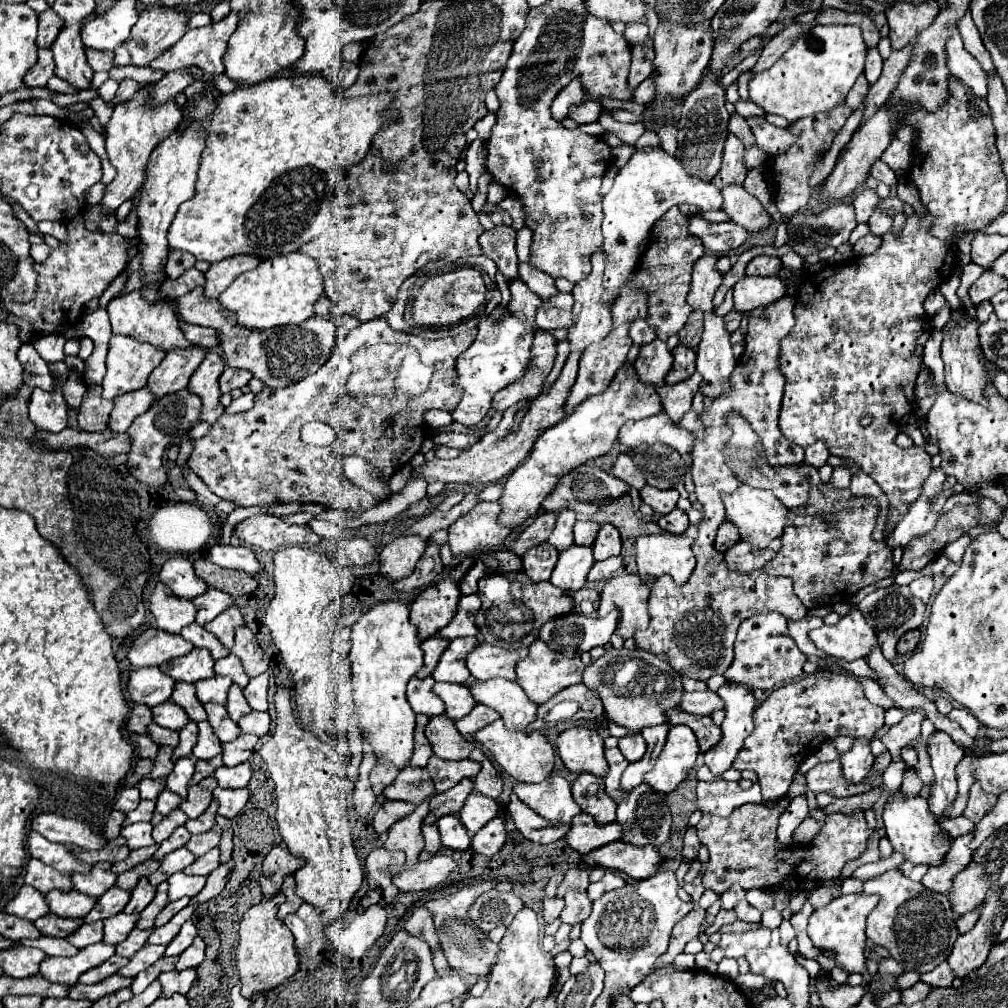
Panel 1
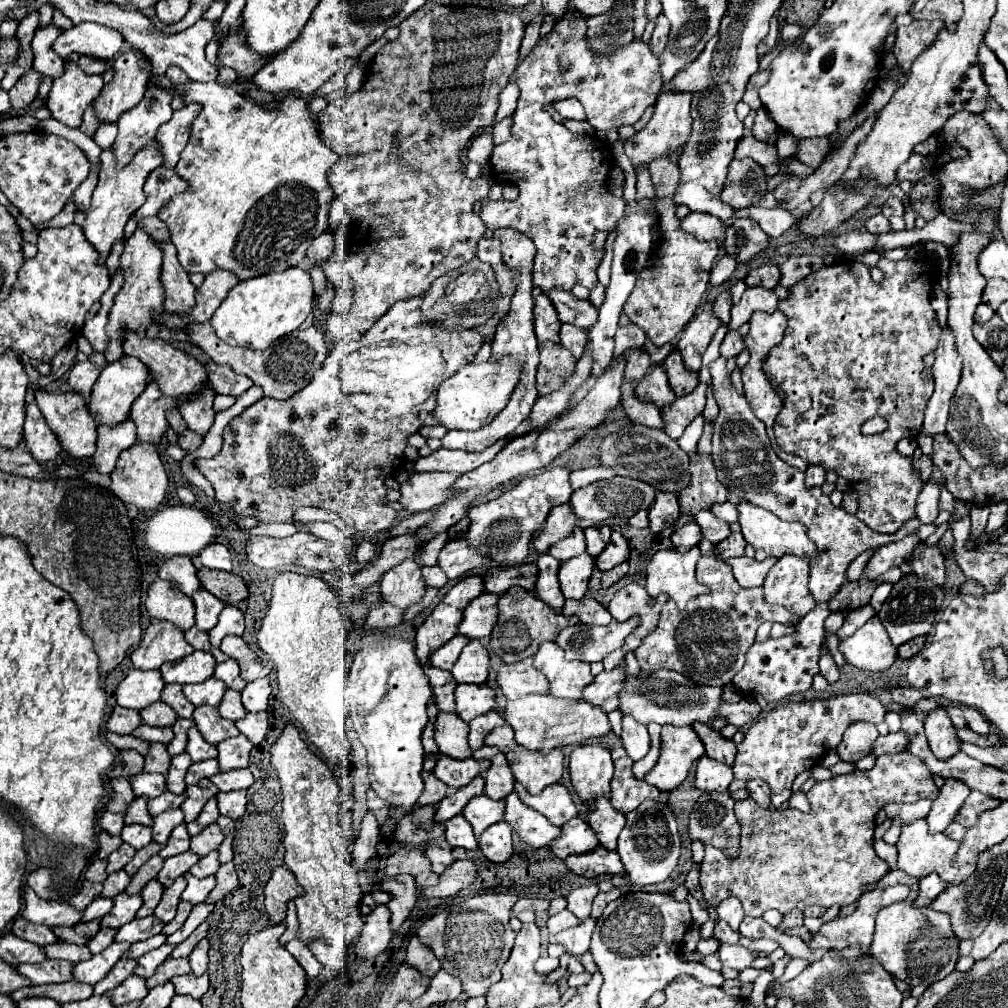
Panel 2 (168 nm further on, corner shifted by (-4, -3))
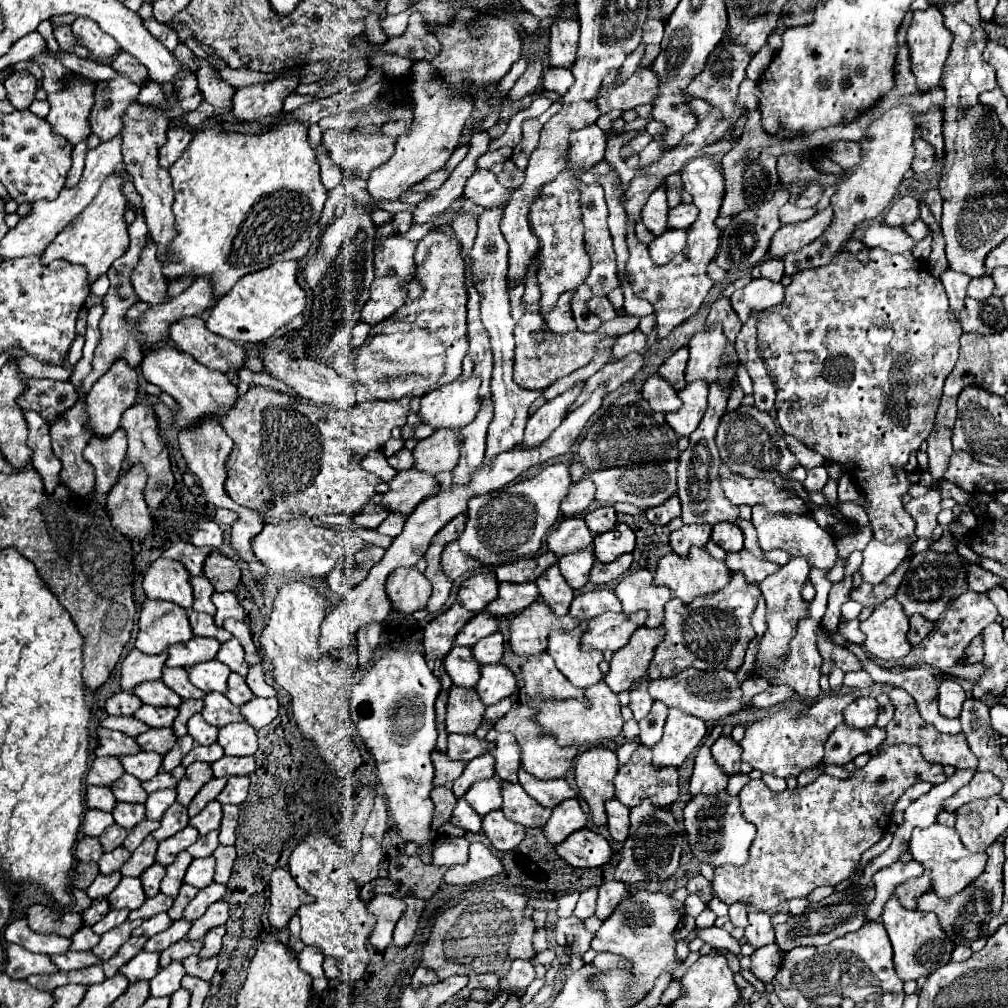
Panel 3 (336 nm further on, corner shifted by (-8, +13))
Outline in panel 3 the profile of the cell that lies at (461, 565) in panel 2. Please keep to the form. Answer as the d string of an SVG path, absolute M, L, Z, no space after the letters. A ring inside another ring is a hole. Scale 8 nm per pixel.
M457 542L447 544L443 554L441 554L441 566L445 568L445 574L451 580L457 580L459 576L463 576L465 572L475 572L479 570L483 564L479 560L473 560L471 556L465 556L459 548Z

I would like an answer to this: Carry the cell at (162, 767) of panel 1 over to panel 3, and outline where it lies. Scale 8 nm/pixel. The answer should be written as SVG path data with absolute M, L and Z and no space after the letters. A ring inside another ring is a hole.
M149 728L145 734L141 734L137 738L141 750L145 752L157 752L157 754L165 754L169 752L169 748L173 748L173 744L177 742L177 736L171 728Z

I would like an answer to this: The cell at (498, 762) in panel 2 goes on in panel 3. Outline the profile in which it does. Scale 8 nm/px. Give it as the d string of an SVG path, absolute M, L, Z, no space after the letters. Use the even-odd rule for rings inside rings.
M499 734L495 740L495 774L501 780L517 782L517 770L521 766L521 752L513 734Z

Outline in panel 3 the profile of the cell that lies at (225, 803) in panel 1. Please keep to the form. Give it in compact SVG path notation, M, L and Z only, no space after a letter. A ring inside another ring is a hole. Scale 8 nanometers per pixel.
M229 776L227 786L217 796L217 800L221 804L241 804L247 798L247 790L249 790L249 776Z

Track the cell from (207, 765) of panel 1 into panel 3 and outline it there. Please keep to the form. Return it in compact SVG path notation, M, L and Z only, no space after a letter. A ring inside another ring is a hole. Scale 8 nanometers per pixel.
M211 744L211 746L195 746L185 758L183 758L183 766L187 768L193 762L205 760L209 764L213 764L215 760L219 760L223 756L223 748L219 744Z

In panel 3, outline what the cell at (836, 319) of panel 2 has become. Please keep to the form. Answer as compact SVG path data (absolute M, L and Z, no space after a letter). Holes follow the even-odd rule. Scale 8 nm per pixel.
M873 248L873 250L869 250L869 262L859 262L853 252L843 250L827 266L801 270L795 276L791 276L791 284L785 288L783 306L773 306L773 308L765 310L759 318L757 330L759 330L757 346L759 346L761 358L765 360L767 370L771 372L771 378L777 388L775 406L777 406L777 420L779 420L779 426L783 428L783 432L795 436L799 442L803 442L811 450L819 452L821 456L825 456L825 460L833 460L833 462L845 464L847 468L853 468L853 472L857 474L855 478L861 476L855 482L867 500L867 516L869 516L869 522L873 526L877 540L893 544L901 538L911 538L915 542L917 540L915 522L903 508L903 496L907 494L907 490L911 486L905 464L907 464L909 454L913 450L919 450L921 442L933 430L935 414L937 414L941 392L943 392L943 382L951 374L951 370L957 362L959 336L963 334L961 326L955 320L951 320L951 316L949 316L949 302L947 302L947 294L945 294L941 280L933 278L929 274L929 270L925 270L925 262L915 258L911 252L891 254L881 248Z

